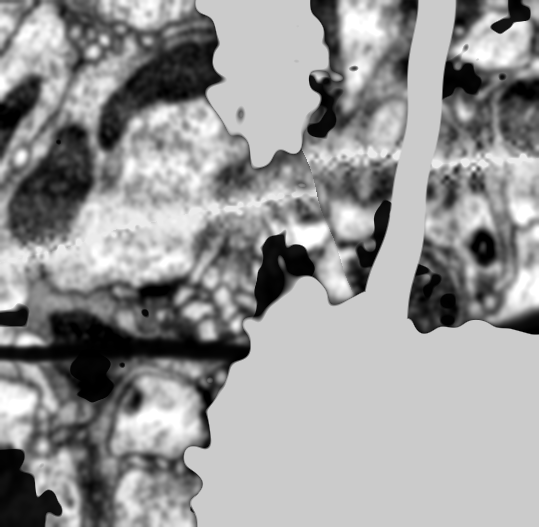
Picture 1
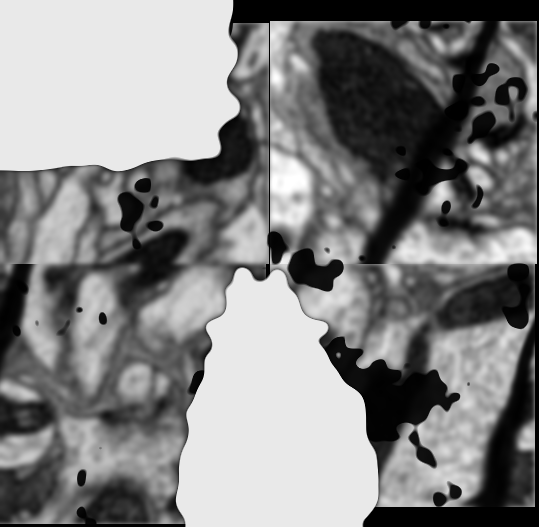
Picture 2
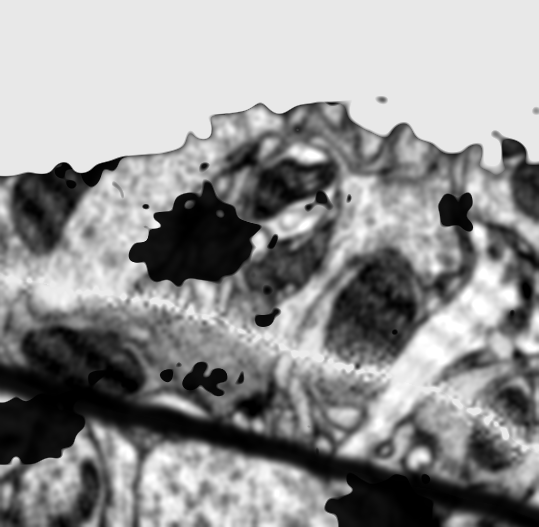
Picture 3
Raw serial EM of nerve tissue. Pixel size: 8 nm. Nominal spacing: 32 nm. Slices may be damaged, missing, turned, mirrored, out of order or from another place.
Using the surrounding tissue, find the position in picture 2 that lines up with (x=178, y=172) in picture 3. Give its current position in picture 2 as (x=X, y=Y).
(x=477, y=397)

